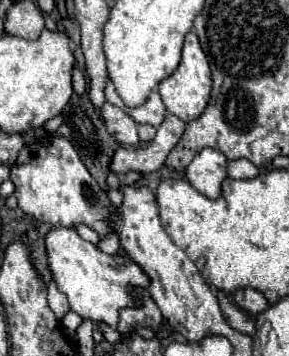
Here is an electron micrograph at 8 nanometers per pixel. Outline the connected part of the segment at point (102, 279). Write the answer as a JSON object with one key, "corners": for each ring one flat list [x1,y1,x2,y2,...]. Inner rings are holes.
{"corners":[[75,228,51,230,45,238,45,244,47,244,49,268,51,268,53,280,57,282,59,290,67,296,71,310,83,316,85,320,105,322,111,328,117,328,119,312,123,308,143,306,143,298,139,294,133,294,131,288,147,290,151,280,145,274,145,270,129,256,121,256,121,254,109,256,101,252,95,244,79,238]]}

